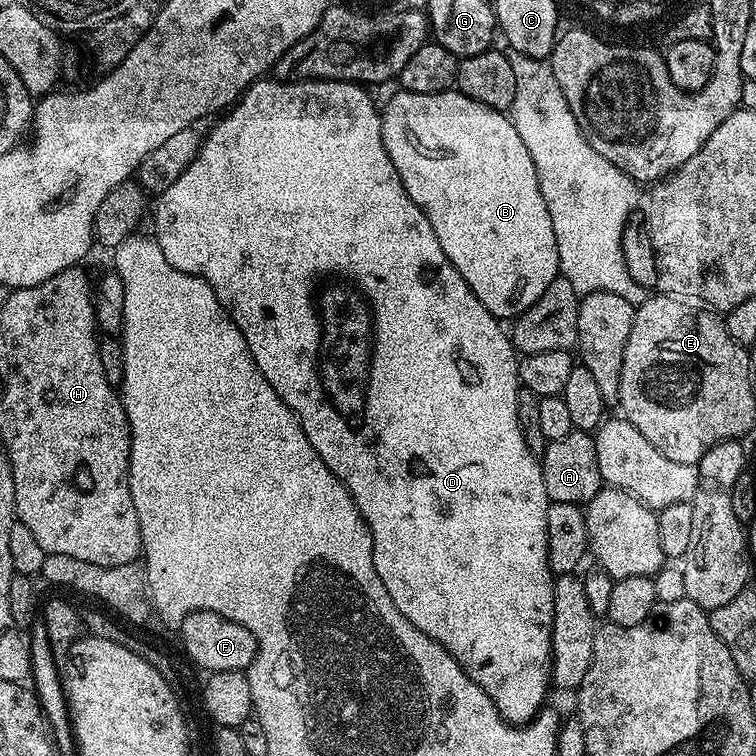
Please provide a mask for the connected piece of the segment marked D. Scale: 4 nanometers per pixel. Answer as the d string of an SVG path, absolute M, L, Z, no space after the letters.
M275 78L255 80L242 93L240 99L217 119L221 120L213 126L212 132L210 128L204 141L200 144L200 153L184 167L182 174L178 174L178 178L174 178L174 182L168 184L168 189L159 193L157 200L160 201L156 204L154 243L162 250L166 262L170 262L170 266L174 266L179 272L200 276L211 286L220 305L230 314L234 326L238 326L238 330L242 330L242 338L246 338L246 346L250 346L250 354L254 358L258 370L262 370L262 378L266 378L266 382L270 382L270 386L274 386L278 398L282 398L282 402L286 402L286 406L290 406L290 410L299 416L300 425L304 428L306 438L310 438L310 446L314 446L314 450L318 450L322 462L326 462L328 469L343 482L348 493L354 498L362 518L368 523L368 529L372 535L370 550L374 554L374 570L378 570L377 577L382 578L382 586L386 586L386 594L390 594L390 602L394 602L397 610L410 623L418 626L418 630L422 630L422 634L434 638L434 642L443 646L452 655L454 662L458 662L458 666L462 666L462 670L466 670L468 677L474 682L478 682L478 686L482 686L482 690L488 695L490 702L494 702L498 714L502 714L506 723L513 726L529 724L540 713L541 708L545 707L547 700L544 699L548 696L552 678L554 573L548 561L546 510L550 501L543 482L541 461L526 446L526 438L522 438L522 430L516 413L516 395L521 389L520 377L516 374L518 353L512 347L511 335L505 329L504 332L500 329L503 328L501 321L492 316L490 310L486 310L486 306L482 306L482 302L478 302L478 298L472 293L470 286L466 286L462 274L458 274L458 270L454 270L450 258L446 258L446 254L442 254L442 246L438 246L434 226L430 226L426 214L422 214L422 210L410 198L410 194L406 194L406 190L398 178L398 170L394 170L394 162L390 162L390 154L386 154L386 146L382 142L382 122L378 104L376 108L376 104L368 92L371 91L367 87L350 80L278 80Z

